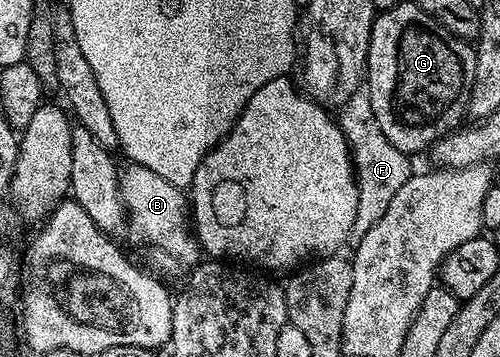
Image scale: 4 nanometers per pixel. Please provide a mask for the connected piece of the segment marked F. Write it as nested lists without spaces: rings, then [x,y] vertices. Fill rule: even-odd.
[[[365,86],[358,87],[340,107],[337,123],[351,150],[352,169],[358,182],[357,213],[346,243],[348,247],[354,248],[376,224],[377,219],[385,214],[390,202],[393,202],[394,195],[412,176],[413,168],[409,164],[410,157],[397,150],[382,133],[376,115],[373,114],[373,104]]]

